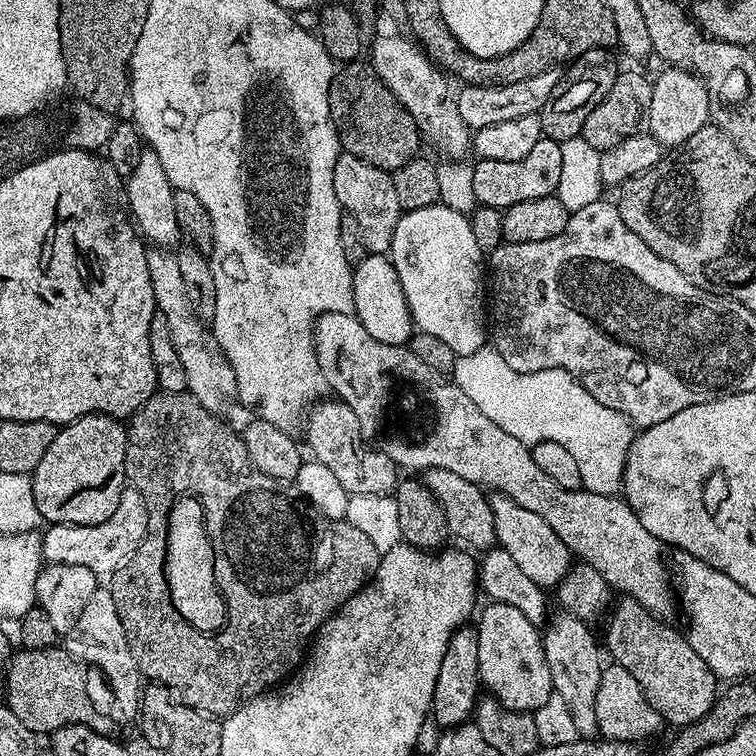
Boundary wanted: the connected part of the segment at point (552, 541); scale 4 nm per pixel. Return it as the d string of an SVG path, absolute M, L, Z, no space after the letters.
M496 494L491 497L493 510L493 524L496 527L496 544L514 558L514 563L522 569L529 578L543 590L555 589L557 584L564 581L565 576L572 571L574 557L572 551L550 530L538 514L531 510L526 510L523 506L518 506L510 498Z

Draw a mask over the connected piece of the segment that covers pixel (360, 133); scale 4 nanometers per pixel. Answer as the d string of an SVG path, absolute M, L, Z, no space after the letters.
M353 62L337 67L330 82L328 105L343 151L390 173L406 166L406 162L417 159L419 152L416 151L422 143L420 128L383 84L371 63Z

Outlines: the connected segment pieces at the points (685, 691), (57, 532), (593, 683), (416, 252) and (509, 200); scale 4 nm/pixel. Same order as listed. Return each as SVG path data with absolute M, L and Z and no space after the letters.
M621 595L619 597L620 601L615 601L614 607L611 609L610 617L612 616L612 621L608 624L608 648L606 644L606 652L612 655L611 659L615 663L621 664L626 670L630 670L630 675L638 682L638 686L642 686L642 694L646 694L646 702L650 702L650 706L654 706L654 710L658 715L660 715L661 721L665 725L672 724L671 726L683 726L686 724L693 724L698 722L703 716L711 710L712 705L716 703L716 698L718 695L718 677L713 674L710 670L710 666L706 666L706 662L698 656L698 653L695 652L694 646L690 646L687 635L683 631L675 632L668 624L663 624L661 617L659 615L653 614L648 611L647 608L641 606L634 598L629 596Z
M125 487L122 498L118 502L118 510L106 518L101 524L78 526L77 524L54 524L43 533L43 559L49 564L69 564L70 566L86 566L97 577L108 578L128 559L133 557L139 543L146 534L146 506L138 489Z
M560 610L547 621L546 627L543 629L542 632L542 639L544 642L544 653L546 654L546 666L550 666L550 678L552 679L552 690L553 693L557 696L561 696L563 700L566 701L568 704L568 709L570 710L570 718L574 722L574 730L576 731L577 737L580 738L592 738L597 735L596 731L596 719L594 718L594 698L598 696L598 682L600 681L600 670L602 667L602 661L600 661L600 652L602 656L602 648L596 645L596 636L594 633L591 632L589 625L585 623L585 621L580 620L576 616L571 616L569 612Z
M444 203L404 212L398 226L394 226L390 259L398 274L402 294L406 294L412 323L419 331L434 334L434 338L446 342L457 357L474 354L474 350L485 347L490 336L486 327L486 256L480 251L478 242L474 242L472 222L465 213Z
M541 138L526 158L518 162L490 162L476 160L471 165L475 203L485 208L506 209L514 202L526 202L530 198L546 198L553 195L562 178L562 150L560 141Z

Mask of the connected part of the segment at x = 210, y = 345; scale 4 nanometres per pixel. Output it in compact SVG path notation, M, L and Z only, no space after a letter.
M153 247L148 254L148 265L150 286L154 286L156 310L166 314L166 322L170 326L170 339L174 341L174 346L178 350L178 359L186 369L187 392L198 398L198 402L202 402L206 410L217 414L223 413L223 408L236 396L236 375L226 354L218 346L211 327L193 314L175 255L163 247Z

